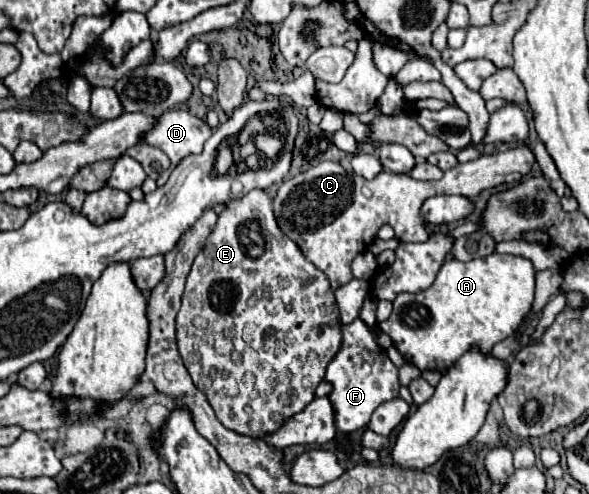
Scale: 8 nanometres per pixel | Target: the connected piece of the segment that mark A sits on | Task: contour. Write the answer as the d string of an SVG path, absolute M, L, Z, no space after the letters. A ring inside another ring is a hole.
M491 253L483 259L471 259L467 263L457 259L447 259L433 285L421 293L401 293L393 301L393 313L387 321L379 323L379 329L393 339L397 351L407 363L413 363L421 371L441 371L445 373L463 353L477 347L483 355L489 355L493 345L511 337L523 317L529 313L535 291L535 267L525 257Z

